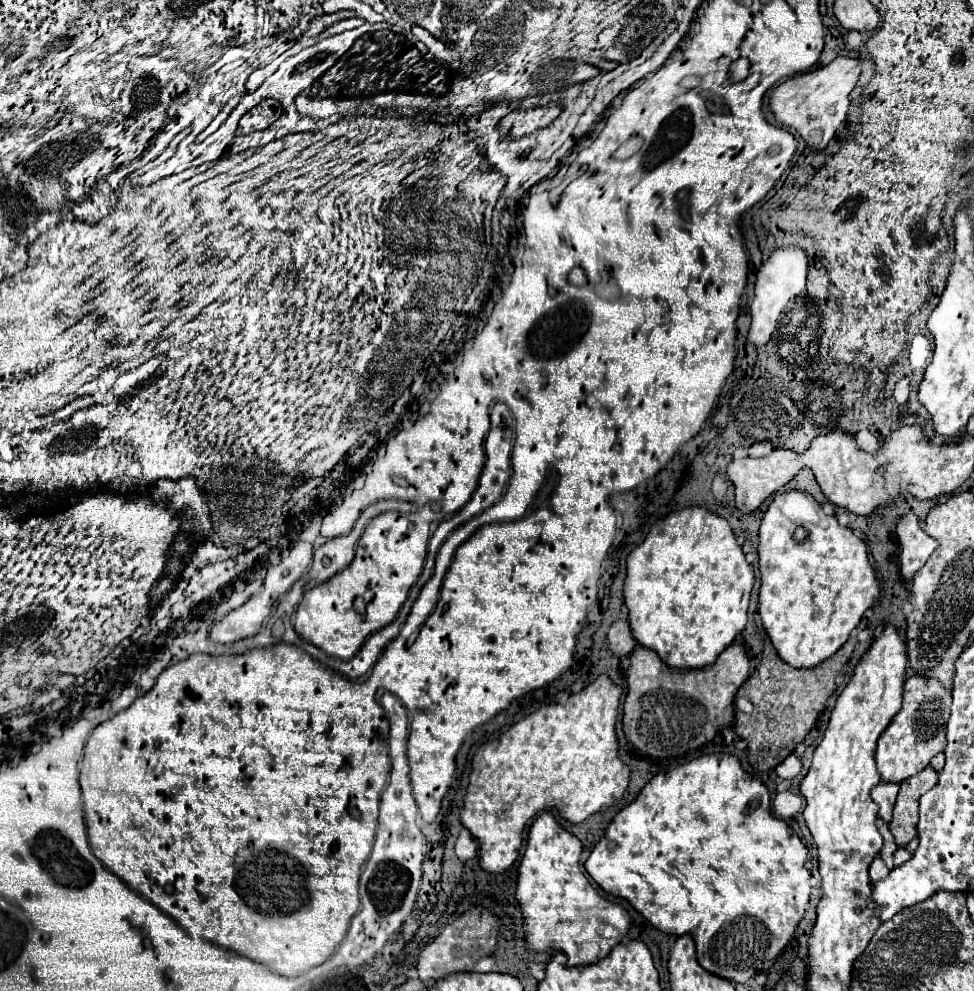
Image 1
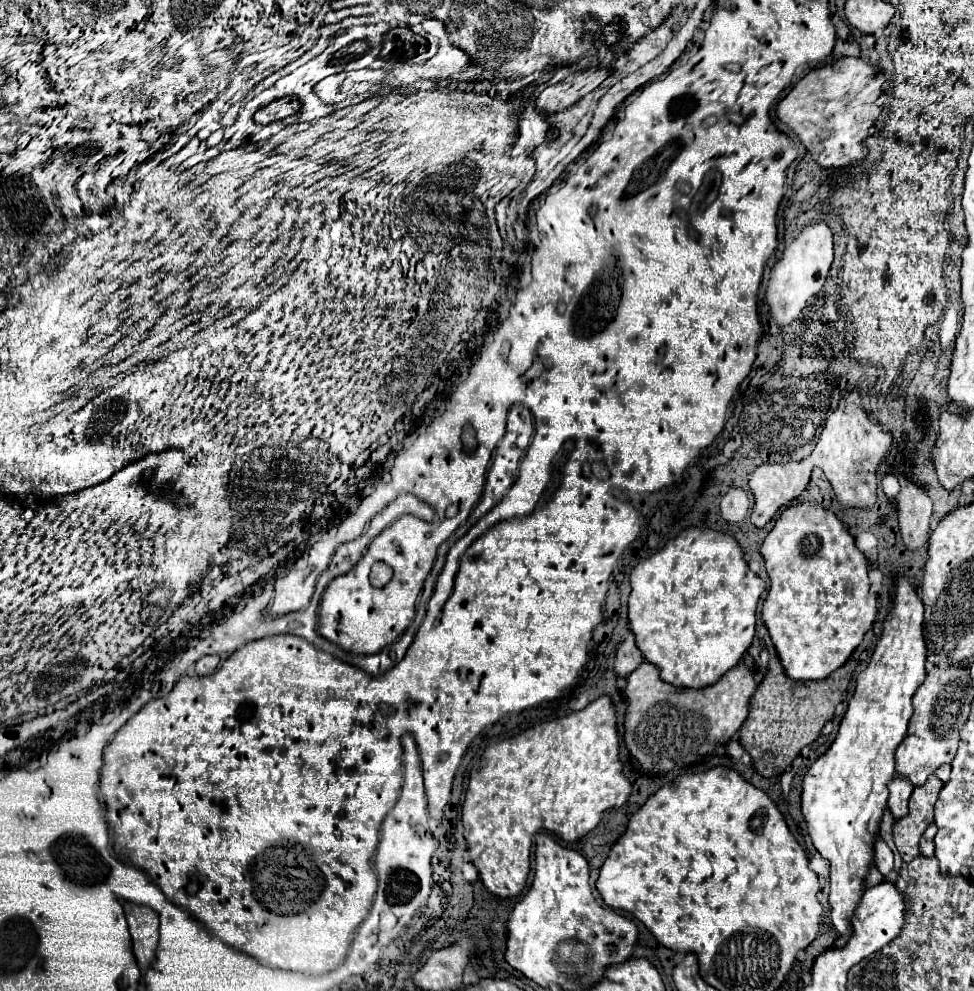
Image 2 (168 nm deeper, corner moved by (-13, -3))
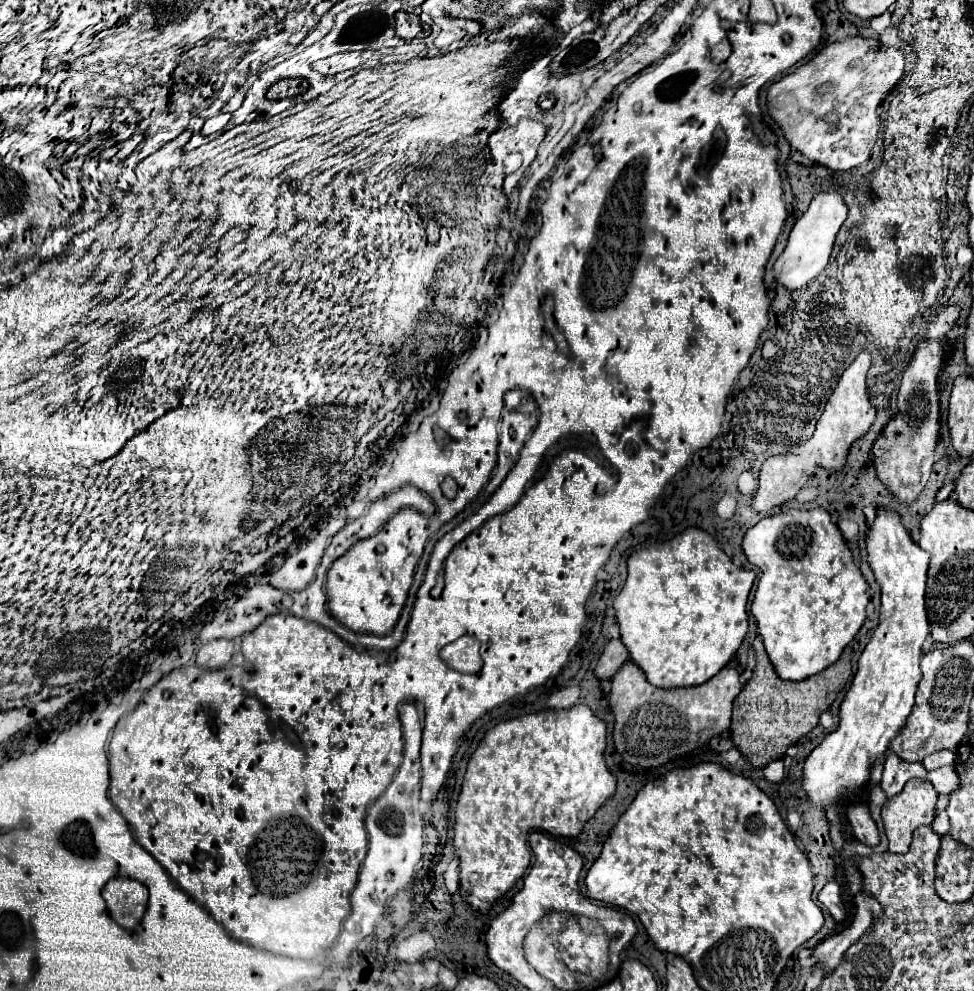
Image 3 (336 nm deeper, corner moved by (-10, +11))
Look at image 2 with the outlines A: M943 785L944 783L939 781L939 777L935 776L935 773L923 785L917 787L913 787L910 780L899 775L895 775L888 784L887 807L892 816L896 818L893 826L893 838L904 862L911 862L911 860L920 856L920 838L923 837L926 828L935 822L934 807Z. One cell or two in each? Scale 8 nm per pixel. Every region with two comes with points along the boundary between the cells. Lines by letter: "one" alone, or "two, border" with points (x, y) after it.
A: two, border (914, 787), (907, 804), (908, 814), (896, 820)

